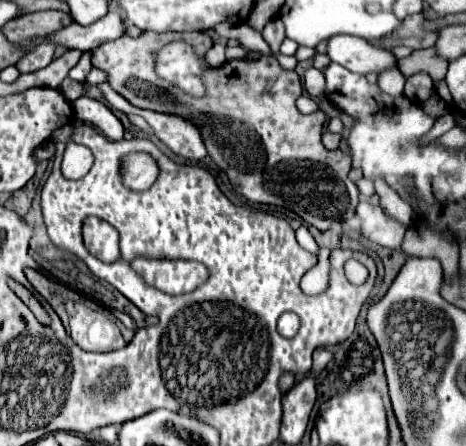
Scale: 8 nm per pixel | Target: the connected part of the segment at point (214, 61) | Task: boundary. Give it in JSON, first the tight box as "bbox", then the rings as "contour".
{"bbox":[206,43,226,67],"contour":[[[215,43],[206,54],[206,61],[212,67],[219,67],[226,62],[225,45]]]}

